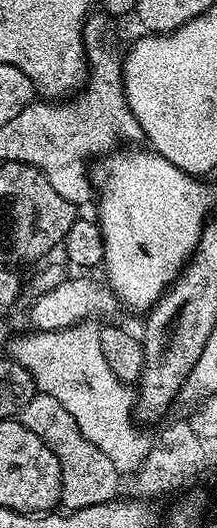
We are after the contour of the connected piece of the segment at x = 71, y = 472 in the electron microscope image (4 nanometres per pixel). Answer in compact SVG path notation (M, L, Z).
M37 394L30 397L30 402L26 409L22 409L18 416L18 421L30 429L58 457L58 465L62 473L62 489L60 490L60 503L63 504L69 512L78 509L86 509L90 505L102 505L111 503L117 498L116 490L120 487L122 473L114 469L114 461L98 449L98 445L90 445L86 437L82 437L82 429L78 429L78 421L70 417L70 409L58 401L58 397Z

